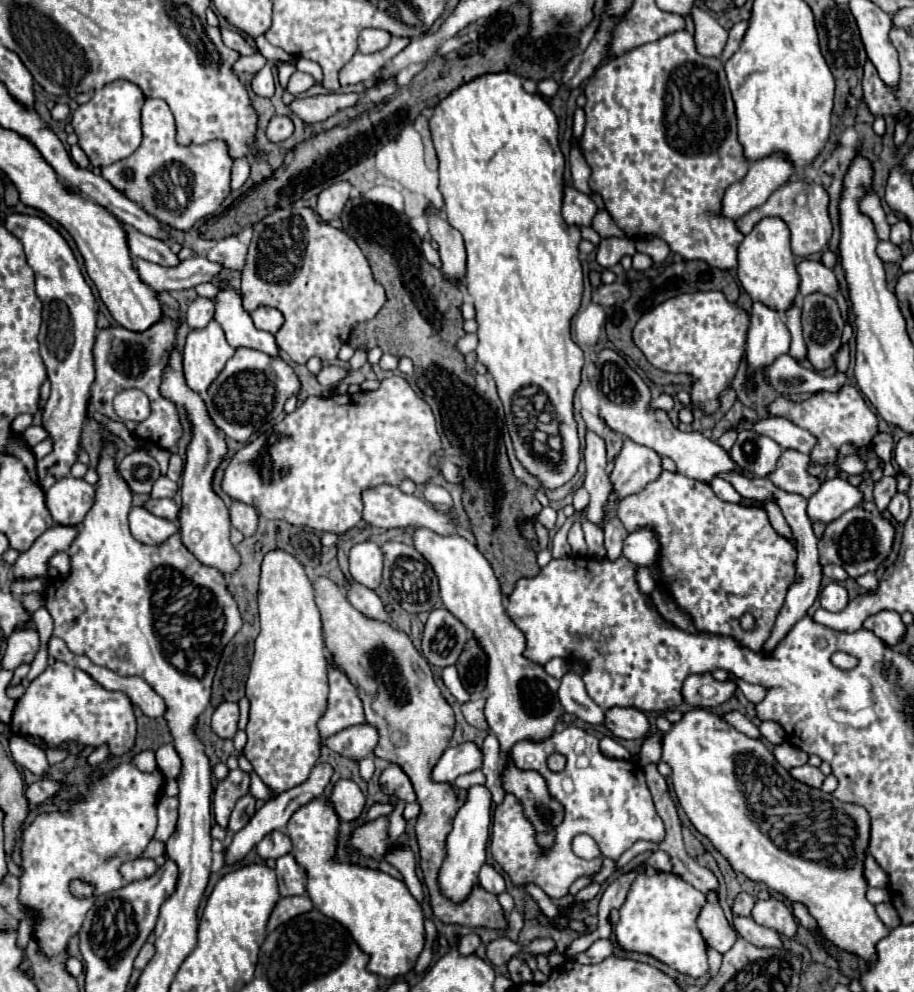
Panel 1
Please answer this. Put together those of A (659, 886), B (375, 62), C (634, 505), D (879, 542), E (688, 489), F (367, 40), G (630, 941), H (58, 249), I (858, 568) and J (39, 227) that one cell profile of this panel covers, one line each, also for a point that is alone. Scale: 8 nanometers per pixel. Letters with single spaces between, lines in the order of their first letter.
A G
B
C E
D I
F
H J

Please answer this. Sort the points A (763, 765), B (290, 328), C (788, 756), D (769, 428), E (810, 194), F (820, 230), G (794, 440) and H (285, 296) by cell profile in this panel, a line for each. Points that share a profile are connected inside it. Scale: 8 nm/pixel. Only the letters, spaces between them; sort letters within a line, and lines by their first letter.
A
B H
C
D G
E F

